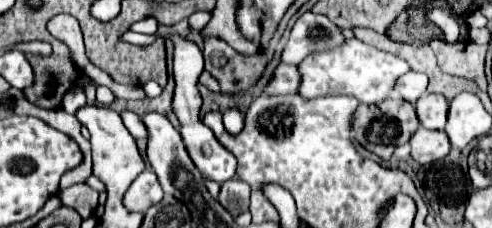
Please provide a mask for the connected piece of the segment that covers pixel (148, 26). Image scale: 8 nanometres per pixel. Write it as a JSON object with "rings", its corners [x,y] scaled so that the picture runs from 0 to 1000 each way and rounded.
{"rings":[[[295,79],[280,96],[274,96],[264,132],[291,145],[291,149],[313,149],[319,136],[321,101],[313,79]]]}

